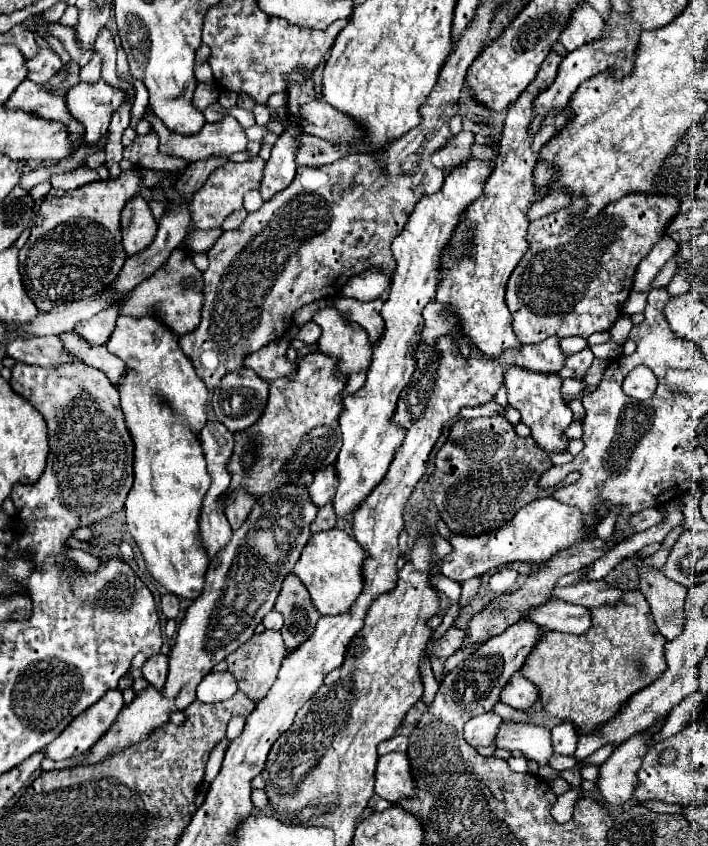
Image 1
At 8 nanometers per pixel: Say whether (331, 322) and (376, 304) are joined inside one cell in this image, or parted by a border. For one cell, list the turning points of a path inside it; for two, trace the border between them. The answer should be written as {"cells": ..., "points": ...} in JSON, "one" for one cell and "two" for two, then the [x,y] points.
{"cells":"two","points":[[333,305],[336,307],[337,312],[340,312],[341,316],[345,317],[345,320],[364,328],[365,332],[368,332],[369,340],[373,344]]}

